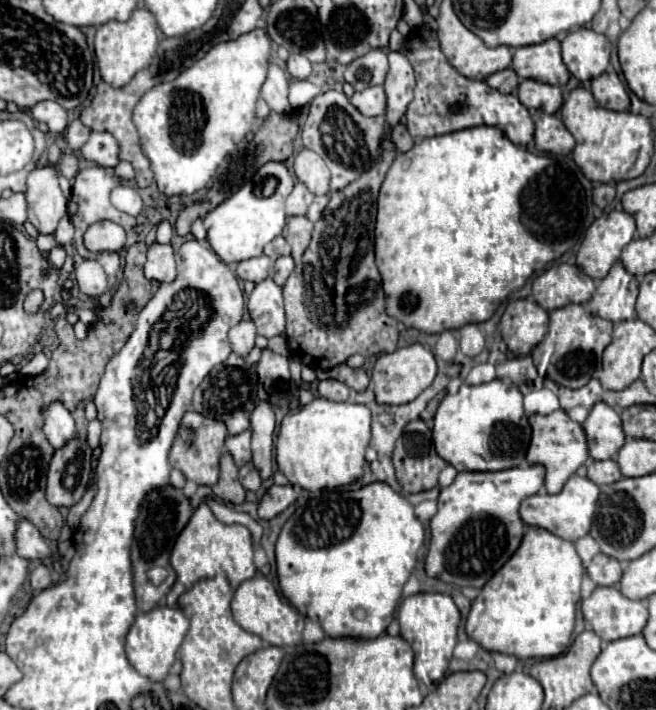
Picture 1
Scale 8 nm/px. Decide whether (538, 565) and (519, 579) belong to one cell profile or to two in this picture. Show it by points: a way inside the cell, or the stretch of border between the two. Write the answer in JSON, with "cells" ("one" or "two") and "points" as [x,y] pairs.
{"cells":"one","points":[[529,567]]}

